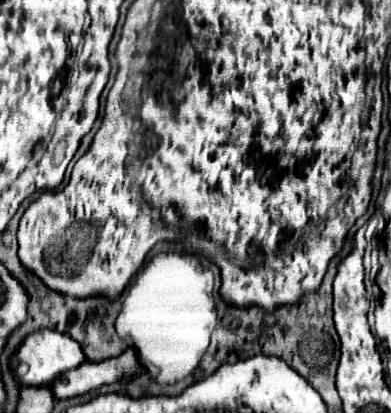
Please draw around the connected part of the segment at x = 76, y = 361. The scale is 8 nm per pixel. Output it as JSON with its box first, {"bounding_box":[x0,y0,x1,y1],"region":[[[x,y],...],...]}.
{"bounding_box":[16,330,86,386],"region":[[[56,330],[32,332],[24,338],[24,342],[20,344],[20,348],[16,352],[16,360],[26,362],[30,366],[28,372],[22,376],[22,386],[48,386],[56,376],[84,364],[86,362],[84,356],[86,354],[82,352],[82,346],[74,338],[70,338],[68,334],[60,334]]]}

